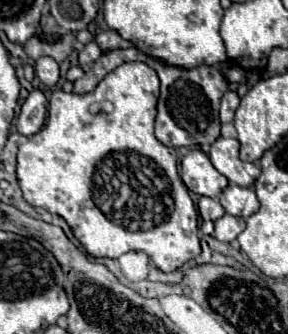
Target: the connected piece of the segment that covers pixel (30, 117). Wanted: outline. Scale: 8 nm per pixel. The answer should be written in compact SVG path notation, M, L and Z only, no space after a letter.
M35 89L29 93L29 97L21 107L21 113L17 117L17 131L21 135L35 135L43 127L45 117L47 117L47 99L39 89Z

